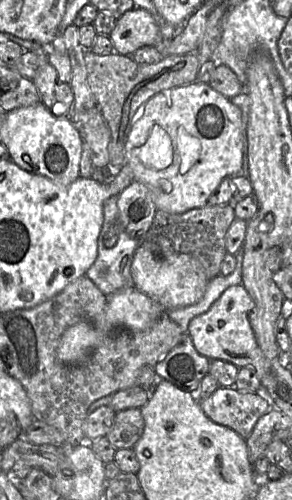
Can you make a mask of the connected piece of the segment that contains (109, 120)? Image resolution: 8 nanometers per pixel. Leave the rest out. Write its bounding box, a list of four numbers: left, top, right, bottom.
[84,50,202,167]

